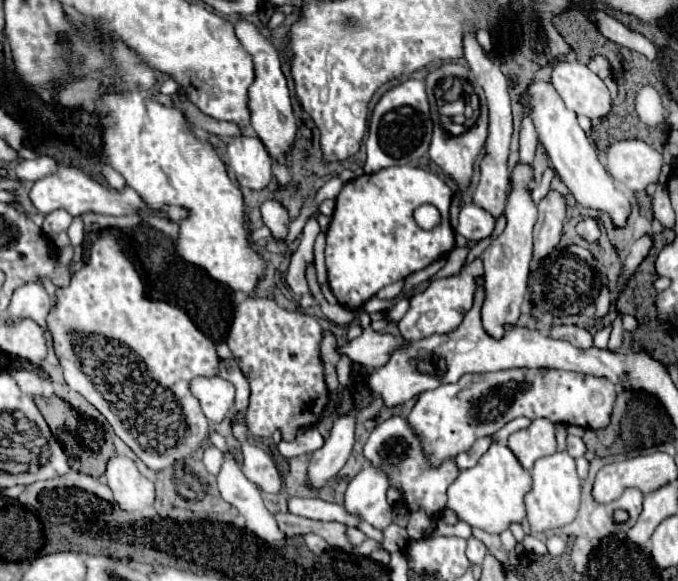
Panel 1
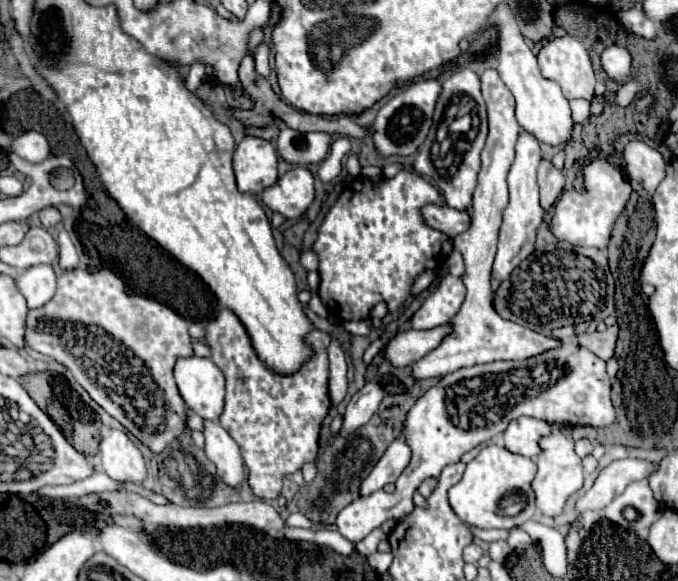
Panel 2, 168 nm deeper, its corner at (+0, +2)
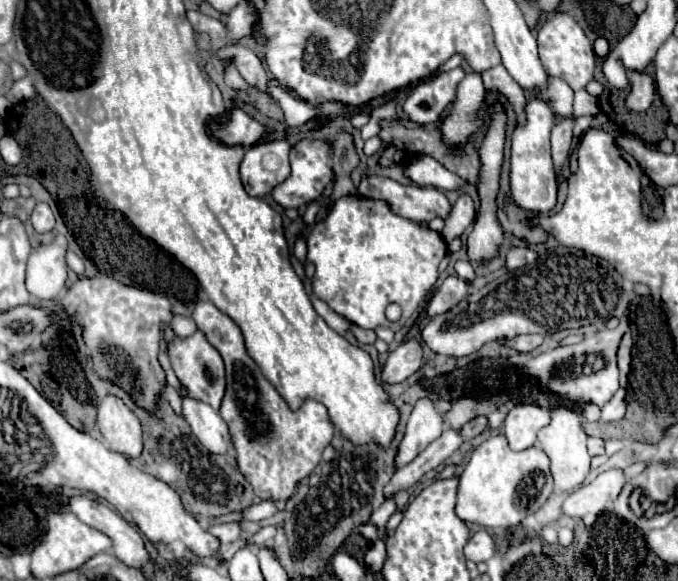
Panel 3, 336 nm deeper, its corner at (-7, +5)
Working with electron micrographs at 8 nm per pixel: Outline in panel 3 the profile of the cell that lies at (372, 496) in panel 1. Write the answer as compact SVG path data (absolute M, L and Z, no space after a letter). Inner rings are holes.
M419 399L407 421L405 435L399 443L395 469L401 469L407 463L411 463L431 441L435 441L441 435L443 427L443 415L433 409L433 403L429 399Z

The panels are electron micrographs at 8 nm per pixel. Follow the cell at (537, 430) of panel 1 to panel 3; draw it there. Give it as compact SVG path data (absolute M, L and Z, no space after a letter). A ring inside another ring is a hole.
M515 405L505 419L505 437L513 451L535 445L537 431L549 423L549 411L537 405Z

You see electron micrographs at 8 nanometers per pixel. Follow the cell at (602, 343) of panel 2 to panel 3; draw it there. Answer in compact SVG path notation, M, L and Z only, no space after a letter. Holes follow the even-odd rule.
M625 333L617 351L617 363L619 363L619 373L621 373L621 385L627 383L627 375L629 375L629 365L631 365L631 335Z

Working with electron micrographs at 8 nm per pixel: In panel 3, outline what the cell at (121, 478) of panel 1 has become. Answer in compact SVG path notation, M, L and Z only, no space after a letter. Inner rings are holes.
M107 397L99 403L97 429L107 441L107 447L127 459L137 459L143 453L143 435L139 419L121 399Z

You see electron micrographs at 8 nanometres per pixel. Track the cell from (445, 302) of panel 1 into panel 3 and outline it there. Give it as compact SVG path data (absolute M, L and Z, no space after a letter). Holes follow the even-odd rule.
M457 275L447 277L443 281L443 285L435 291L435 295L429 301L429 305L427 305L427 317L433 319L433 317L443 315L445 311L453 309L461 299L465 299L467 291L469 291L467 283L461 277L457 277Z

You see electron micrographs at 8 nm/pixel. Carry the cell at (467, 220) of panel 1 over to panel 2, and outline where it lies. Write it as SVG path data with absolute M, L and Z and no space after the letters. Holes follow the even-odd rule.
M426 204L422 208L422 218L426 226L440 230L442 234L456 238L464 230L470 228L470 216L468 212L460 212L448 206L436 206L436 204Z

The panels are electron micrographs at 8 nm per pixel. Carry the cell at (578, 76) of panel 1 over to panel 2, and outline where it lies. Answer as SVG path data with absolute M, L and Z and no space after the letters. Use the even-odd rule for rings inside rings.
M564 34L560 38L548 38L546 42L542 42L542 48L538 52L538 68L540 68L540 74L544 78L560 84L560 88L562 88L562 92L568 100L584 98L584 100L590 102L594 98L596 76L594 76L594 70L592 70L590 56L588 56L586 48L582 46L582 42L578 38Z

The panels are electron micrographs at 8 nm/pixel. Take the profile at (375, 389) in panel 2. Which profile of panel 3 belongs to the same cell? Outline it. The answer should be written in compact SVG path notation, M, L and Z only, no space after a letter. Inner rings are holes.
M417 341L401 343L393 353L389 353L383 371L381 371L381 383L385 385L397 385L411 377L423 361L423 351Z

